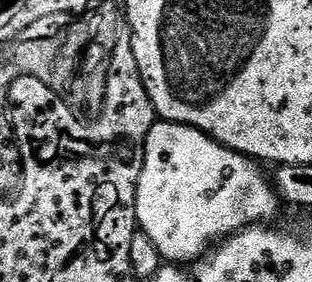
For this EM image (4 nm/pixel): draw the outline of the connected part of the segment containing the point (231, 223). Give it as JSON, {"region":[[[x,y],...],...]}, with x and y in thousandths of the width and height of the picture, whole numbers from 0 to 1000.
{"region":[[[522,426],[490,433],[462,500],[462,578],[436,656],[436,794],[446,826],[481,837],[484,862],[506,879],[529,933],[615,936],[740,830],[760,830],[792,801],[869,791],[904,716],[862,621],[856,631],[830,596],[792,546],[769,546],[708,504],[689,504],[673,479],[619,447]]]}

